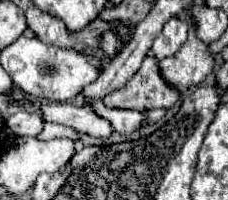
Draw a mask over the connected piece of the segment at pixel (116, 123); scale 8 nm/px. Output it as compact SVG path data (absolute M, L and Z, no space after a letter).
M97 101L93 105L93 109L105 117L107 121L111 121L113 129L121 135L131 135L133 131L141 129L145 125L147 119L147 111L121 111L121 109L109 109L103 105L103 101Z

